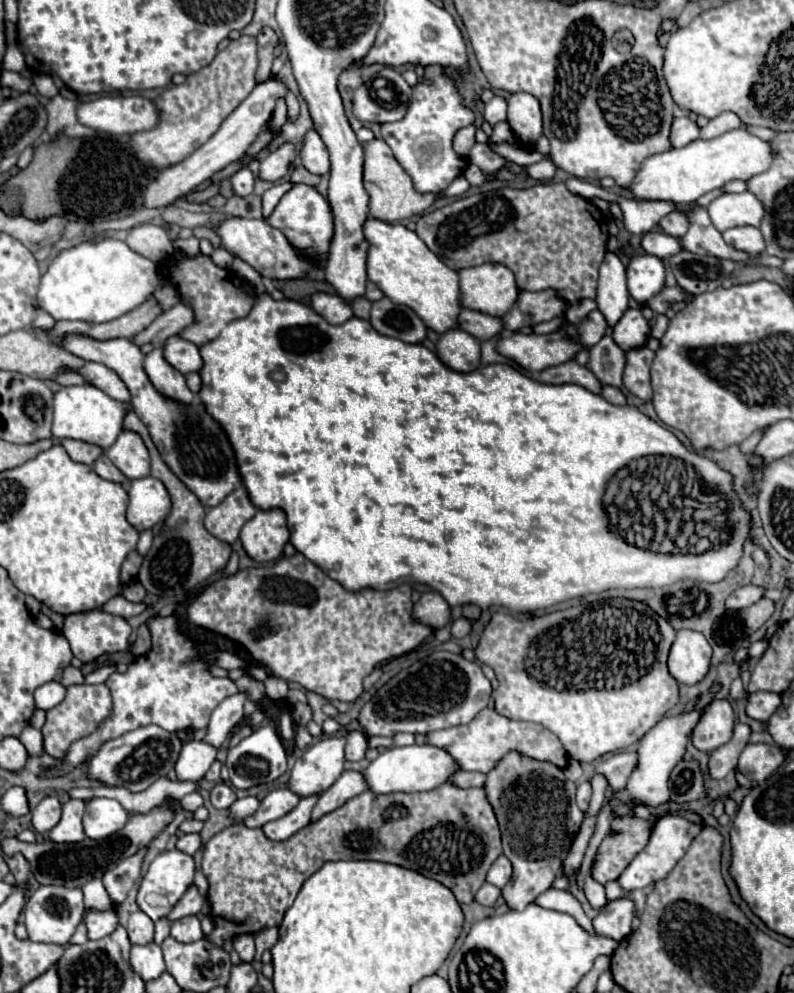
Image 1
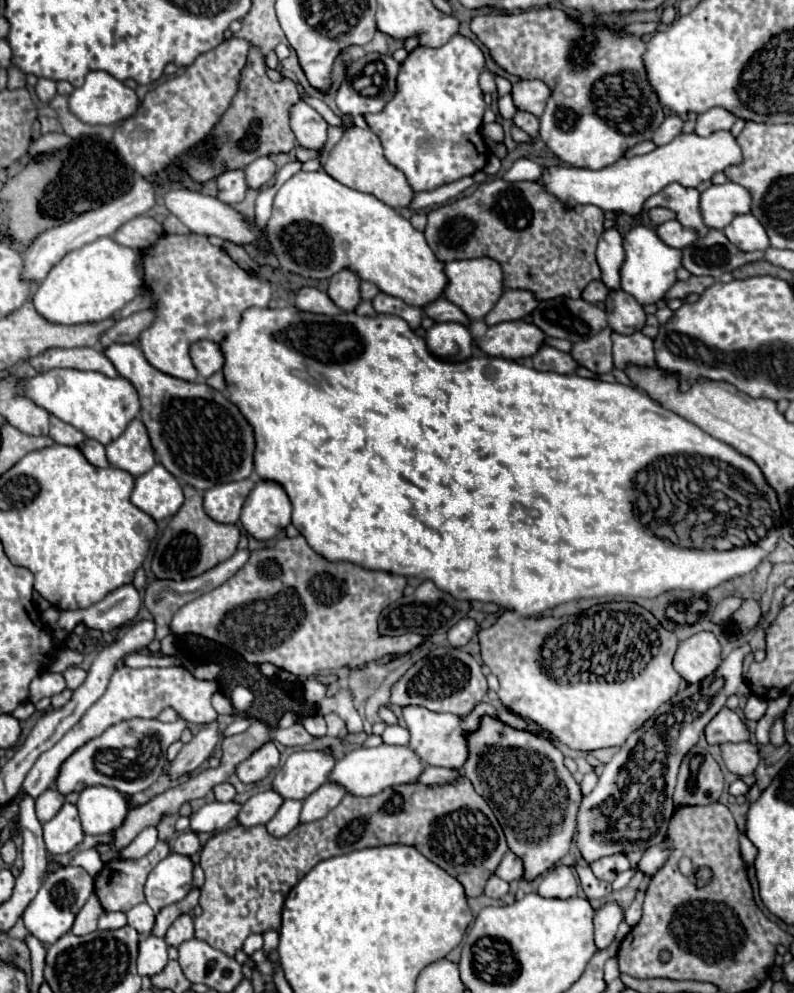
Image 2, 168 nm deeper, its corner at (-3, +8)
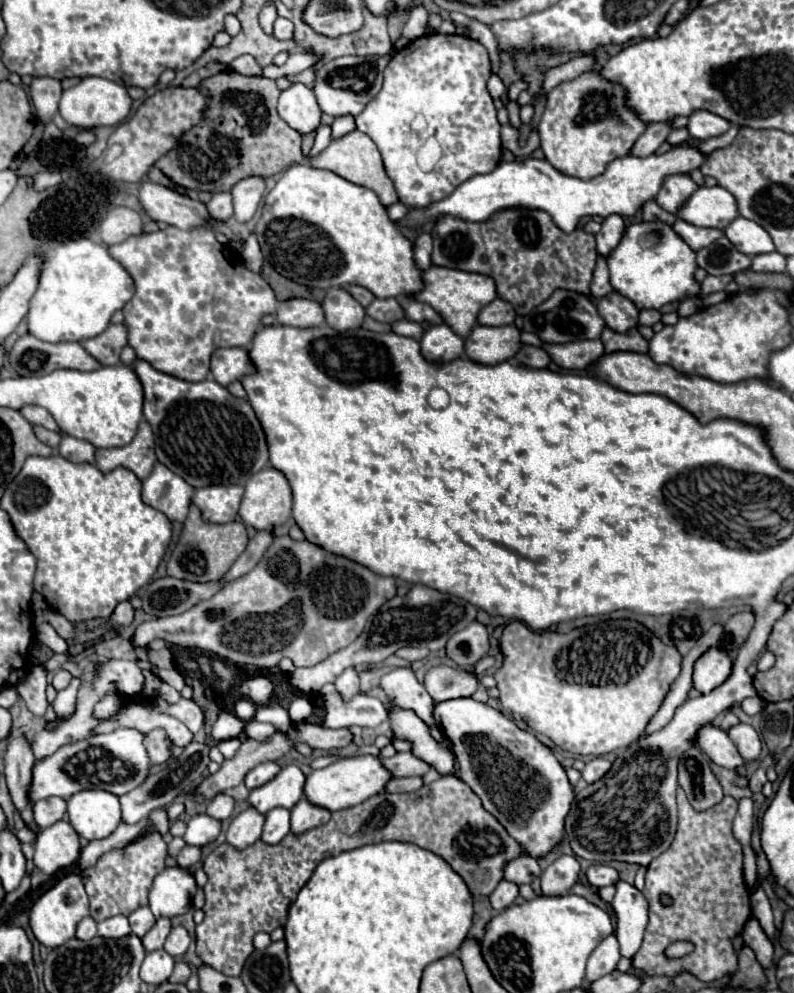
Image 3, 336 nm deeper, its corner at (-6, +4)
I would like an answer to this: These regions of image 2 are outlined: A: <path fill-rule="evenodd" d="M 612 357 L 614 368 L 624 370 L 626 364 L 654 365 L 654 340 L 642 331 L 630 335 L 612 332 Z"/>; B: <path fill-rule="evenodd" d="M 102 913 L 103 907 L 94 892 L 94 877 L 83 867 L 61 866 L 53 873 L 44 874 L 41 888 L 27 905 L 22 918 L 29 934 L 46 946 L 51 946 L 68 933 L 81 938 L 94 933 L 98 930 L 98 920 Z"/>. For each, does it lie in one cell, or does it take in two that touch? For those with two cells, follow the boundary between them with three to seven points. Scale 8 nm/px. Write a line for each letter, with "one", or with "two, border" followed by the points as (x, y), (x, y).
A: one
B: two, border (93, 891), (74, 916), (69, 932)

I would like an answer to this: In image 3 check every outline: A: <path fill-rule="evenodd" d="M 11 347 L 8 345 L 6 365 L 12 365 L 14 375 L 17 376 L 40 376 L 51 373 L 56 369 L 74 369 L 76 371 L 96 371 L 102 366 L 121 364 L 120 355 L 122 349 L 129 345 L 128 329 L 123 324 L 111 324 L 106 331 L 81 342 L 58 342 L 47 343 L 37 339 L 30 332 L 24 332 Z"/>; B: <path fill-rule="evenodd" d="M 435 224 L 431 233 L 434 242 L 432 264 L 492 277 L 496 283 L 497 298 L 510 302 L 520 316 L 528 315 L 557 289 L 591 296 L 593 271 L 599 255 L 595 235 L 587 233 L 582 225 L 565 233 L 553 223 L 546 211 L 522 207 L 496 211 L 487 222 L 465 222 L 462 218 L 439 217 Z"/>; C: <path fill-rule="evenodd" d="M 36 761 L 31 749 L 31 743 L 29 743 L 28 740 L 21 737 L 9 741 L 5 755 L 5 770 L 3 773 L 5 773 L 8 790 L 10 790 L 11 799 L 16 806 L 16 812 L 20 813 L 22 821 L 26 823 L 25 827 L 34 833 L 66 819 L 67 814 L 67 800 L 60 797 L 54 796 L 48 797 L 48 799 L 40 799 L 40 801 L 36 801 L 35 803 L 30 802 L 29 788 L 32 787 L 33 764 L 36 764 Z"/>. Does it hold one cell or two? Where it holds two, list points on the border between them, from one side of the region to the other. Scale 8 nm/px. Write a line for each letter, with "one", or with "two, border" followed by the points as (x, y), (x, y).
A: two, border (81, 342), (80, 344), (83, 348), (103, 365)
B: one
C: two, border (33, 803), (31, 805), (32, 817), (39, 829)

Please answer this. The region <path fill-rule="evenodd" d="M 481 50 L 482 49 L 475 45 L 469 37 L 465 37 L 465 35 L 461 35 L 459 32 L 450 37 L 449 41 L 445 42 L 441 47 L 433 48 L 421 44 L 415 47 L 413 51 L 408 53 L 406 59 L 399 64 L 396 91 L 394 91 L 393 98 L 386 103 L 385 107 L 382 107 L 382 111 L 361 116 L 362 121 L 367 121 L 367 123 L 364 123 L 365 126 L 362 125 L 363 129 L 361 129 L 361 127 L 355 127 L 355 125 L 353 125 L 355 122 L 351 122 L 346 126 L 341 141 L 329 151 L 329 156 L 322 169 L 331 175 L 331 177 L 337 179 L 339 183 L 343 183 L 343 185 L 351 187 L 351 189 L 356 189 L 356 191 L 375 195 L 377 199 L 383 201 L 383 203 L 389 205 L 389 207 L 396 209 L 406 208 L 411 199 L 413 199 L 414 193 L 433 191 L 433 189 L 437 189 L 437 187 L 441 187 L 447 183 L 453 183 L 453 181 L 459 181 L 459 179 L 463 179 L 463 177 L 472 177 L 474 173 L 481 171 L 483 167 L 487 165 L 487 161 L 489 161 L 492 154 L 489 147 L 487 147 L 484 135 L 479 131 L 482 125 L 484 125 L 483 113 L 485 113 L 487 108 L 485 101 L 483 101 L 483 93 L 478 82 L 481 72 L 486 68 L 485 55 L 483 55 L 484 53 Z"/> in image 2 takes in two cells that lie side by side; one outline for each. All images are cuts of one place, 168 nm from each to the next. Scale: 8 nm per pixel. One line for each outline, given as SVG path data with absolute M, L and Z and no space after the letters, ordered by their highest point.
M459 32L441 47L420 44L399 64L393 98L382 111L361 116L381 140L385 159L405 175L414 193L472 177L491 157L479 131L487 108L478 82L486 68L481 50Z
M351 122L344 129L341 141L329 151L329 156L324 169L331 177L334 177L351 189L375 195L377 199L383 203L396 209L406 208L411 199L413 199L414 191L409 187L405 175L401 174L394 165L391 165L383 152L383 146L379 137L373 133L368 127L362 125L355 127L355 122Z

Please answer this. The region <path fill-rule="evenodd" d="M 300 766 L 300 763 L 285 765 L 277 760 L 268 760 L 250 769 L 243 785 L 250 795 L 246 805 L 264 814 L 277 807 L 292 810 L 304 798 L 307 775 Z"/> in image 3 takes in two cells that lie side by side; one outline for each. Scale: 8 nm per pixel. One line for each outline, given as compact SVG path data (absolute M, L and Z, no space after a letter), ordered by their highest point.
M268 760L256 765L245 776L243 787L247 787L246 791L251 791L251 789L257 789L261 785L265 785L280 772L281 766L282 763L277 760Z
M300 763L296 765L282 764L280 772L268 783L248 791L247 794L250 797L248 797L246 805L254 807L264 814L268 814L277 807L292 810L294 805L304 798L307 775L304 775L300 766Z

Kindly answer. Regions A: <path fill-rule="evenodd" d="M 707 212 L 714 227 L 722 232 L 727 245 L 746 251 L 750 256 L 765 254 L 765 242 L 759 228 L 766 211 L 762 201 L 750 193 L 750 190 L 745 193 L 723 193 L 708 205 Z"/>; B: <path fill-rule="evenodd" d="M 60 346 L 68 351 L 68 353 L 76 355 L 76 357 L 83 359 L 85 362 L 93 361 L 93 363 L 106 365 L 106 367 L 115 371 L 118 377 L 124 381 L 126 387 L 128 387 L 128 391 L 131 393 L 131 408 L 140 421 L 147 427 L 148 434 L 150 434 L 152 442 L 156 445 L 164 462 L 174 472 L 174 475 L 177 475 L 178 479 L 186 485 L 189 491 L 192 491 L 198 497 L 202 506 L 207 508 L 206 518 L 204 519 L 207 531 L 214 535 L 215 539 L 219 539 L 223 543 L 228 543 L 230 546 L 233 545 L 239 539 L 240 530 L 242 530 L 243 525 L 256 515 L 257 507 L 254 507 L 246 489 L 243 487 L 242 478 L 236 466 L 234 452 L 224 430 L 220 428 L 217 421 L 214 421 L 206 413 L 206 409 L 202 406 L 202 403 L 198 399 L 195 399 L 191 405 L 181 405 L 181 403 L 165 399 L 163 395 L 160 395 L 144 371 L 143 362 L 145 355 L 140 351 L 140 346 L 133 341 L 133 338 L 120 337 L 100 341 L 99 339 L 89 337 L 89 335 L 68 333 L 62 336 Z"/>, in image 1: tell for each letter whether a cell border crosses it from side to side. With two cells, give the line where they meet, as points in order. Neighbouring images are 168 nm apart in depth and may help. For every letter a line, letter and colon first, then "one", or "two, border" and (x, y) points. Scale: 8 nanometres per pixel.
A: two, border (758, 228), (756, 226), (742, 225), (733, 226), (722, 232)
B: two, border (242, 486), (240, 485), (232, 490), (218, 504), (207, 508)

